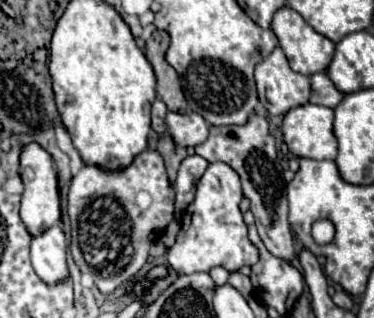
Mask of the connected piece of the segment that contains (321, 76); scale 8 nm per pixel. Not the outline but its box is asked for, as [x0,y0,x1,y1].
[310,73,342,107]

